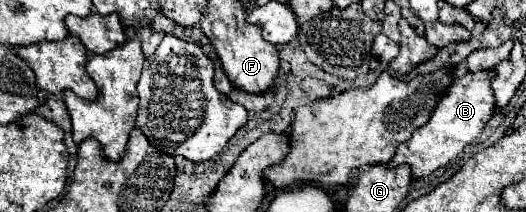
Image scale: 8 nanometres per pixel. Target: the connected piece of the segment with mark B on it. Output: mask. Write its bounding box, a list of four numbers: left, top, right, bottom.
[387,71,495,177]

